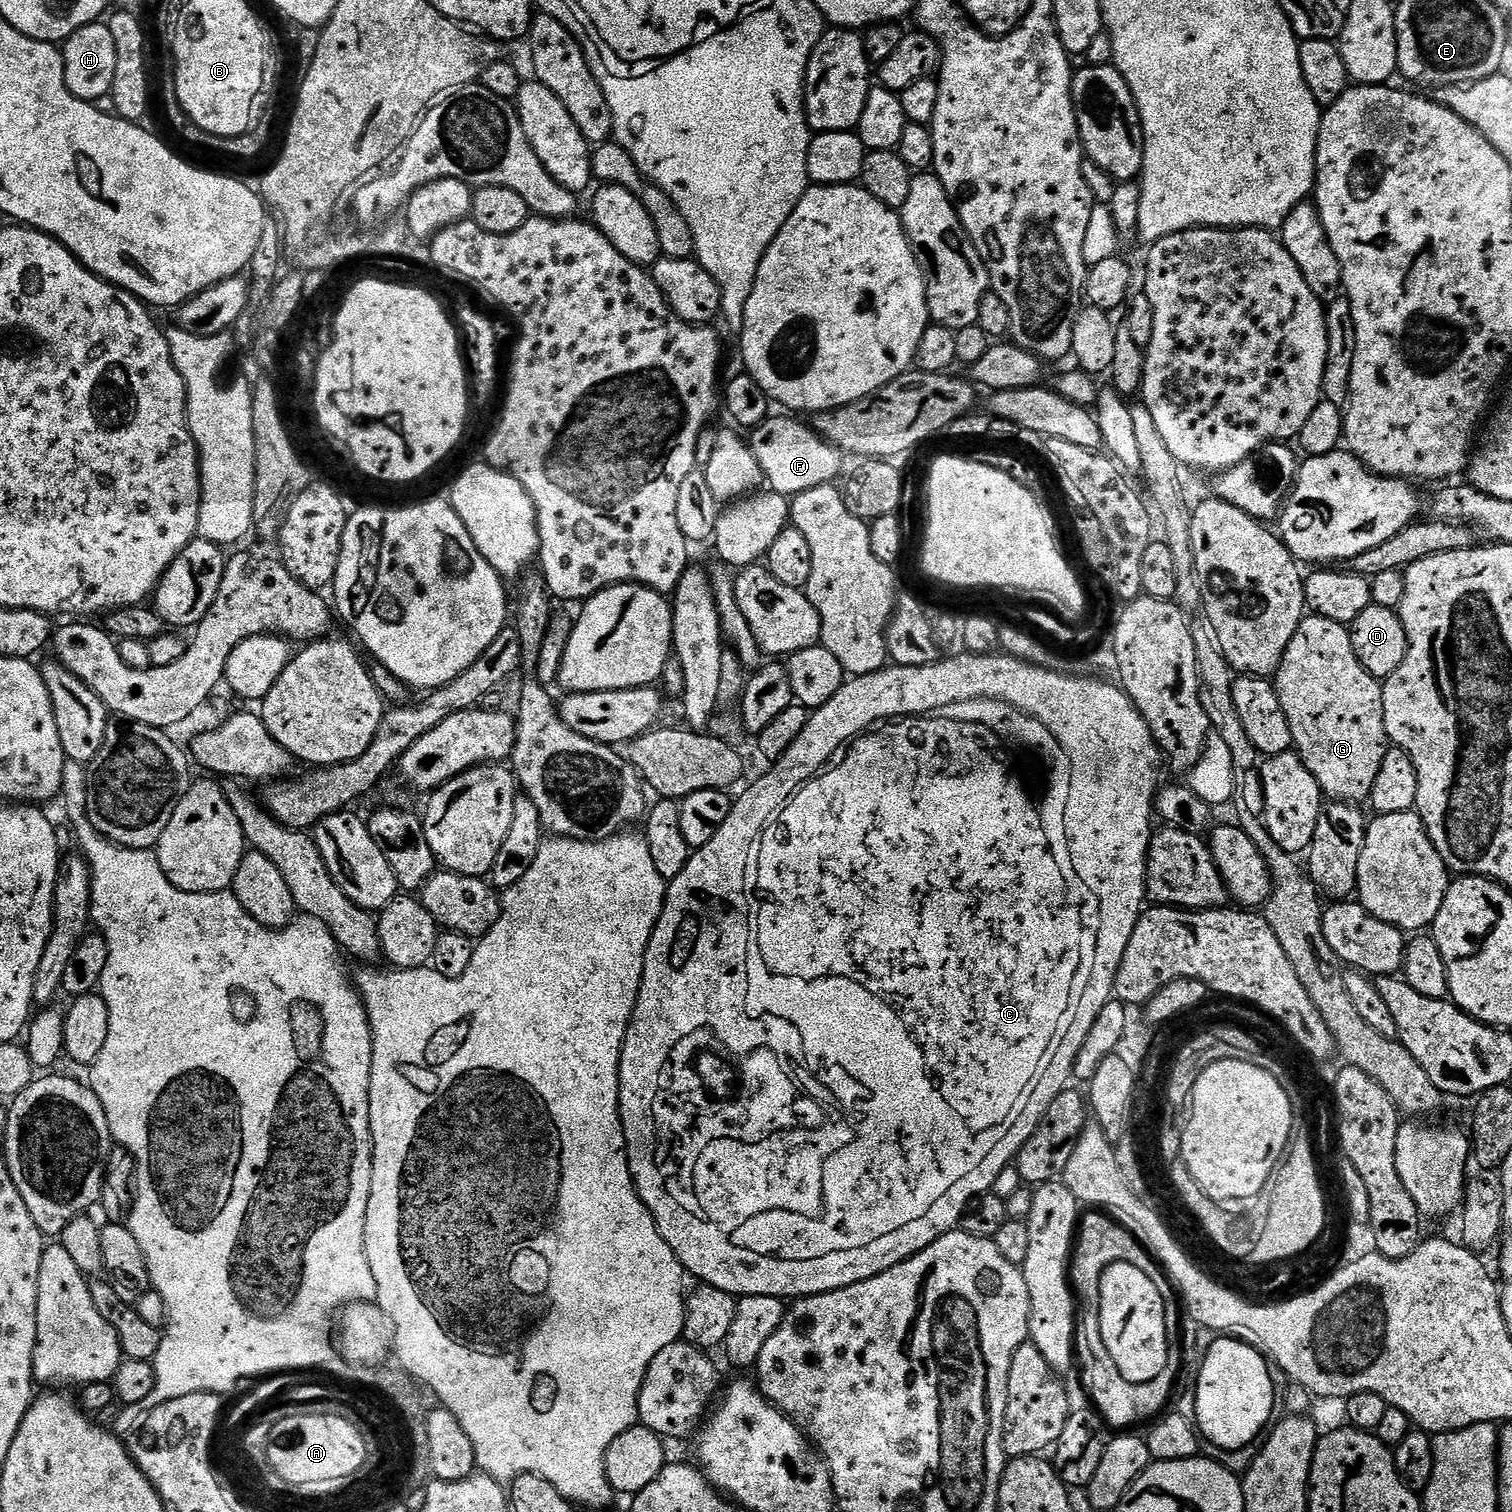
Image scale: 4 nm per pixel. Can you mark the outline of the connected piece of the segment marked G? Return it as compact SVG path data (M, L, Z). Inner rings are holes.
M1305 615L1298 630L1294 630L1294 638L1290 638L1290 646L1286 646L1280 668L1274 674L1274 683L1278 702L1282 702L1282 710L1286 710L1286 718L1290 722L1295 751L1306 770L1314 774L1321 793L1329 801L1367 801L1372 795L1374 778L1378 778L1378 770L1382 768L1382 758L1386 758L1390 741L1384 725L1381 681L1375 680L1364 669L1362 662L1358 662L1351 631L1338 622L1330 622L1330 618Z

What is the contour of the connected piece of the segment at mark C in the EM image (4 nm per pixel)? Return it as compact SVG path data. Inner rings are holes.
M1007 654L961 655L952 656L949 660L941 658L926 666L885 666L865 676L845 679L838 694L834 694L826 706L815 709L809 715L803 731L783 756L769 767L772 769L761 780L754 781L740 797L735 797L729 816L722 822L714 838L695 849L689 855L682 874L667 885L664 909L654 926L644 955L644 977L620 1051L620 1121L624 1127L632 1180L670 1250L674 1250L689 1277L697 1276L696 1280L701 1285L716 1287L732 1297L754 1294L781 1298L821 1296L824 1292L833 1292L854 1286L866 1278L874 1278L887 1268L910 1259L915 1252L926 1250L926 1246L953 1231L959 1225L966 1206L991 1189L994 1178L998 1178L998 1174L1002 1174L1002 1170L1015 1161L1022 1146L1026 1146L1034 1130L1038 1130L1046 1110L1050 1110L1050 1102L1054 1102L1054 1098L1069 1087L1073 1079L1074 1058L1078 1058L1078 1049L1082 1042L1086 1042L1086 1034L1090 1034L1090 1026L1094 1026L1098 1010L1113 999L1122 954L1126 954L1130 934L1134 934L1134 926L1140 921L1140 914L1146 907L1144 879L1148 873L1148 847L1154 835L1152 820L1158 791L1156 771L1160 764L1162 768L1162 753L1150 726L1141 718L1132 699L1123 688L1104 678L1077 678L1051 668L1036 667ZM752 948L756 948L756 964L752 964ZM760 1083L764 1083L768 1096L760 1096ZM647 1084L652 1084L652 1093L648 1096L648 1148L644 1148L644 1132L640 1129L640 1100L636 1095ZM686 1192L693 1195L700 1192L700 1196L686 1198ZM824 1196L828 1196L828 1208L832 1211L825 1220ZM749 1222L756 1224L756 1252L752 1252L752 1248L744 1248L744 1228Z

